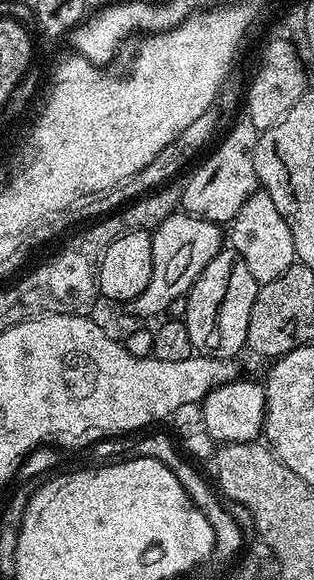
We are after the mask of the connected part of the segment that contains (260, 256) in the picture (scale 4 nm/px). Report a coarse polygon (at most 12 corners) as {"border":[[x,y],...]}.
{"border":[[257,191],[230,223],[230,245],[258,284],[297,264],[294,235]]}

